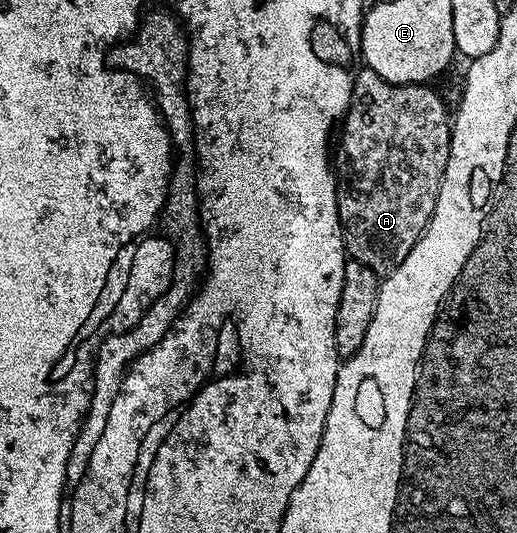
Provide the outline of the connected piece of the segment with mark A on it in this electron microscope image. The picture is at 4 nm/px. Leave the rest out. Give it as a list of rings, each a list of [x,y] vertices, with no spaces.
[[[365,66],[357,69],[350,109],[340,124],[342,141],[336,144],[338,217],[347,257],[364,262],[379,278],[391,276],[408,258],[412,246],[430,224],[450,157],[452,112],[430,84],[393,84]]]

